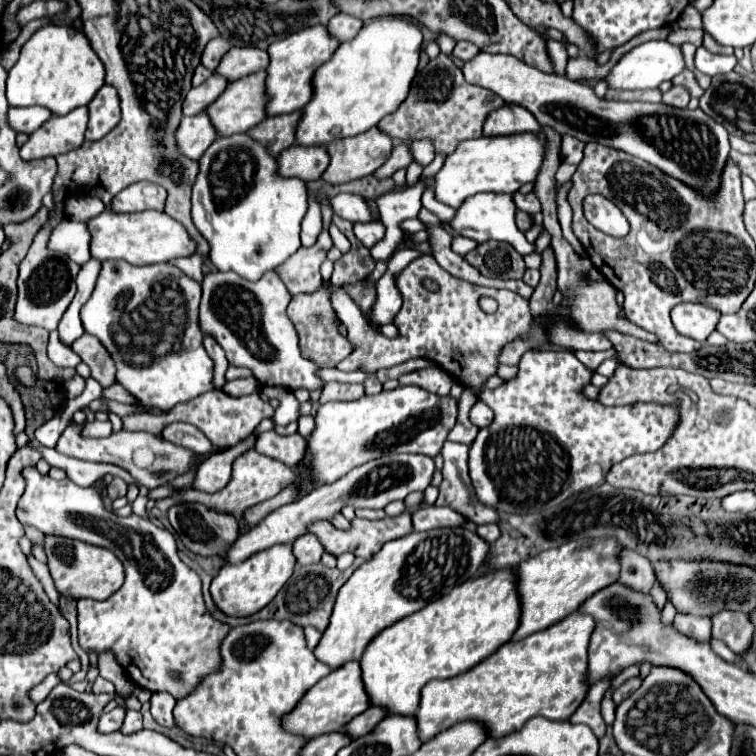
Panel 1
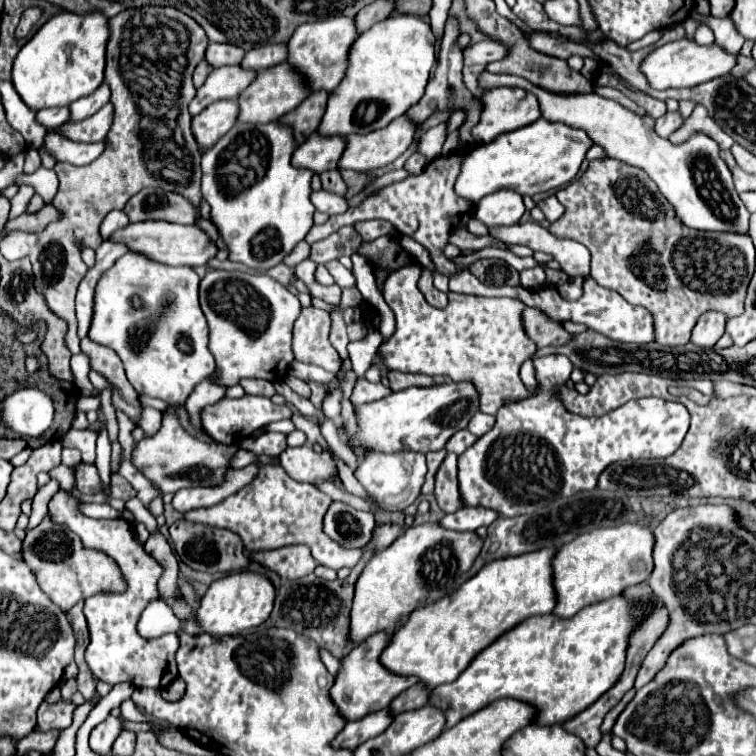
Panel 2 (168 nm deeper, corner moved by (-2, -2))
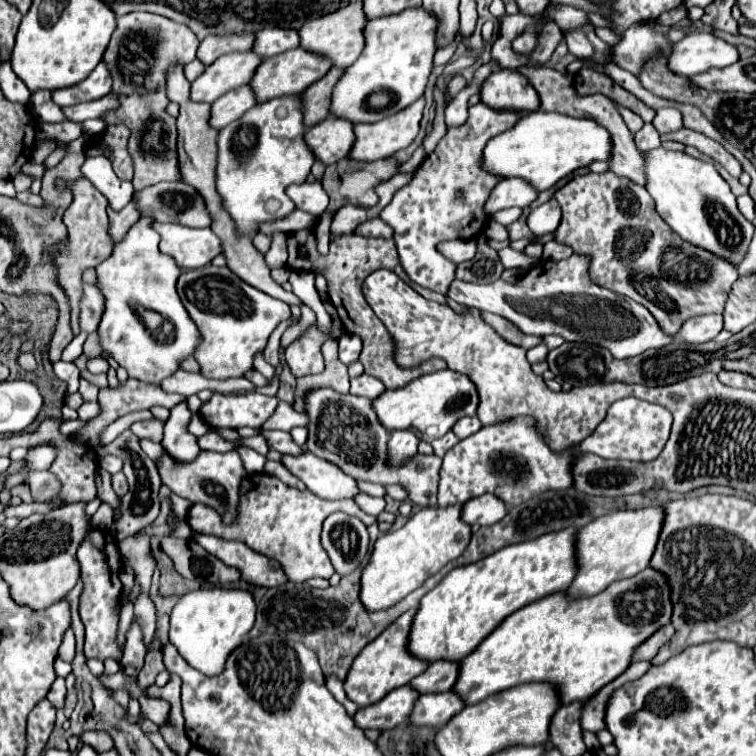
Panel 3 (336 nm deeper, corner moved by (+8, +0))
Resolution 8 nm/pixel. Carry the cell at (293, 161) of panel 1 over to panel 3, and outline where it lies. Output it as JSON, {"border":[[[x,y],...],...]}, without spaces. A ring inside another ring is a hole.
{"border":[[[334,115],[306,131],[306,143],[312,147],[316,159],[320,159],[324,165],[346,159],[354,141],[354,125],[348,119]]]}

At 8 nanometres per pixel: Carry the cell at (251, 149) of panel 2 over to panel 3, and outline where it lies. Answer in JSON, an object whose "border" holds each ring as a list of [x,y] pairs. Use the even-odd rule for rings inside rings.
{"border":[[[284,95],[252,107],[240,119],[226,125],[218,131],[218,167],[216,167],[216,187],[220,197],[224,199],[224,209],[236,221],[238,233],[254,235],[258,225],[264,221],[274,221],[286,217],[292,209],[292,199],[284,193],[292,183],[304,183],[310,175],[310,167],[316,161],[312,149],[304,141],[304,115],[302,115],[302,95]],[[274,199],[280,203],[276,211],[268,211],[266,203]]]}

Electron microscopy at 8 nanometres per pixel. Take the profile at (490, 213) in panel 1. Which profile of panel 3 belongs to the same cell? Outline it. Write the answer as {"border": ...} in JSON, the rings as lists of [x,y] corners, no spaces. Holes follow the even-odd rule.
{"border":[[[510,177],[510,179],[502,179],[492,195],[488,197],[488,215],[492,217],[496,211],[500,209],[508,209],[508,207],[530,207],[532,201],[536,201],[538,191],[522,177]]]}

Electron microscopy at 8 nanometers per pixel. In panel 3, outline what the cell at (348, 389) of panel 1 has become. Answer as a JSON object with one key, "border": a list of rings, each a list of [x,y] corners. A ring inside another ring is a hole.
{"border":[[[362,373],[360,377],[354,377],[350,381],[352,381],[352,387],[350,387],[352,395],[362,395],[362,397],[368,397],[368,399],[376,399],[386,391],[384,383],[376,377],[368,375],[368,373]]]}

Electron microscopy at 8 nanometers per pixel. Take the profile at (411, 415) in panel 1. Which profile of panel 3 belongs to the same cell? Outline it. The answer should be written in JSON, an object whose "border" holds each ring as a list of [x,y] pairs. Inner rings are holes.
{"border":[[[450,369],[418,377],[416,381],[408,383],[402,389],[384,391],[382,397],[374,401],[378,419],[388,431],[410,429],[416,431],[418,439],[424,439],[428,443],[434,441],[436,437],[442,437],[446,431],[450,431],[458,419],[466,415],[468,417],[476,415],[476,407],[478,407],[476,385],[466,375],[454,373]]]}

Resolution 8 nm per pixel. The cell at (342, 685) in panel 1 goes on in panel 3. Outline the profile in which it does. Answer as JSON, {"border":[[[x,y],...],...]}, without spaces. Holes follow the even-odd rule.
{"border":[[[410,609],[404,615],[400,615],[382,635],[378,635],[372,643],[368,643],[368,647],[364,647],[364,651],[360,651],[360,655],[354,659],[352,671],[348,673],[344,689],[346,689],[346,695],[360,707],[378,703],[392,689],[398,689],[398,687],[410,683],[414,677],[424,673],[426,667],[430,665],[428,661],[418,659],[418,657],[410,655],[410,651],[408,651],[408,635],[410,635],[414,615],[416,615],[416,609]]]}

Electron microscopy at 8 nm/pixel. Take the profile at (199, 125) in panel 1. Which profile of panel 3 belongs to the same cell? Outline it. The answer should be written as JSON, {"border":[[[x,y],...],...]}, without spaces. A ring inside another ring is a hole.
{"border":[[[242,85],[236,87],[232,91],[228,91],[226,95],[222,95],[210,109],[210,125],[214,129],[222,129],[228,123],[232,123],[234,119],[240,119],[248,109],[252,109],[256,105],[256,95],[252,91],[250,85]]]}

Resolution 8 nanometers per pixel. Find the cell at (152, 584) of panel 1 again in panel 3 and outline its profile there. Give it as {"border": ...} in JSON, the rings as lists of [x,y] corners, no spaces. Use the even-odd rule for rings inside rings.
{"border":[[[96,531],[88,535],[88,539],[82,543],[78,549],[78,561],[82,569],[82,579],[84,579],[84,591],[80,597],[80,619],[86,627],[86,645],[84,653],[86,657],[98,657],[106,659],[112,657],[116,661],[122,659],[122,651],[116,645],[116,629],[118,629],[118,597],[122,593],[122,583],[120,583],[120,553],[116,547],[116,541],[110,533]]]}

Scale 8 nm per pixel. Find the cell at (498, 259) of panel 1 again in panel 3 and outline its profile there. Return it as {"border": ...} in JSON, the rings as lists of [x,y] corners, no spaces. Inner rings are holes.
{"border":[[[478,241],[478,253],[474,259],[464,261],[456,269],[456,279],[470,283],[492,283],[500,279],[504,267],[496,249],[492,249],[486,241]]]}

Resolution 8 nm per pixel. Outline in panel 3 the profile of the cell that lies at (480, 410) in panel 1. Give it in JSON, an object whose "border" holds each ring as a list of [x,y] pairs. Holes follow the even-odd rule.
{"border":[[[462,417],[460,421],[454,423],[452,431],[454,431],[454,435],[456,435],[458,439],[464,439],[464,437],[474,435],[480,427],[482,427],[482,423],[480,423],[476,417]]]}

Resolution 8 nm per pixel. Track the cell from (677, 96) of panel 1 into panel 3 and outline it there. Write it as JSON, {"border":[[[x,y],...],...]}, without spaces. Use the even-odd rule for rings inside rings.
{"border":[[[646,123],[640,129],[640,135],[634,135],[634,143],[636,143],[638,151],[650,151],[650,149],[660,147],[660,135],[652,123]]]}

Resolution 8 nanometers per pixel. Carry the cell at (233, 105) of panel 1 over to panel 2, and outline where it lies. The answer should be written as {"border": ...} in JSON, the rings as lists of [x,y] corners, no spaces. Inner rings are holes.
{"border":[[[286,63],[274,65],[270,69],[262,69],[254,77],[254,81],[238,97],[240,111],[238,111],[236,123],[272,123],[272,121],[278,121],[278,117],[282,117],[288,111],[292,111],[294,107],[298,107],[300,101],[304,101],[306,97],[308,97],[306,89],[302,89],[302,85],[298,85],[298,77],[294,77],[290,73],[290,69],[286,69]]]}

